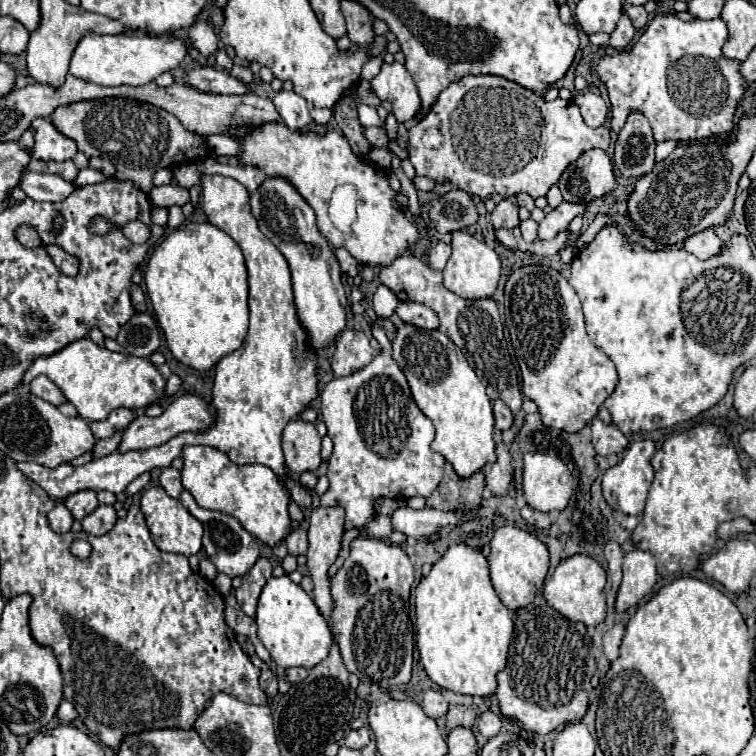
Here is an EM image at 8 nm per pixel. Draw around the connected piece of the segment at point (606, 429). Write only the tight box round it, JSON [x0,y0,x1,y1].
[590,417,628,457]

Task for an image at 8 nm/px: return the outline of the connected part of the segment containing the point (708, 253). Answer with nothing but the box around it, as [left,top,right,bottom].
[684,227,722,259]

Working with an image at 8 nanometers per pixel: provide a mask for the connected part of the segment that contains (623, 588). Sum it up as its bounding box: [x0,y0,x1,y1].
[614,549,658,613]

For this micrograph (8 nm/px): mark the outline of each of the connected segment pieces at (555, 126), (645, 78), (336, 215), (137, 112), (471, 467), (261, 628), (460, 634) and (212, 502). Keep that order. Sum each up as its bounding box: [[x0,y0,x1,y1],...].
[[408,75,610,201],[592,11,748,143],[238,121,420,265],[52,97,208,193],[392,323,496,477],[256,577,332,669],[416,543,512,697],[182,445,290,547]]

